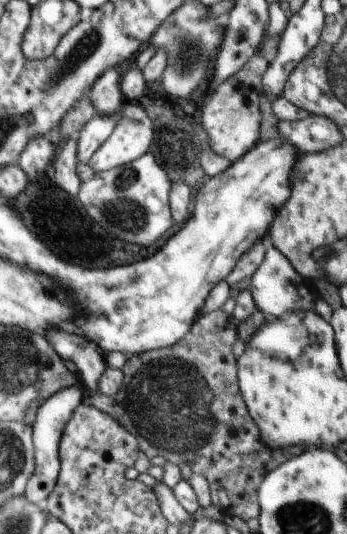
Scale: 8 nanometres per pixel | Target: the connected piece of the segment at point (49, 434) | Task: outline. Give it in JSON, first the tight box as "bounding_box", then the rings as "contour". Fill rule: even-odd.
{"bounding_box":[24,384,84,504],"contour":[[[79,384],[64,388],[64,390],[56,392],[37,409],[33,428],[33,451],[35,458],[34,474],[28,479],[24,496],[34,504],[42,504],[42,500],[46,500],[57,483],[59,472],[61,469],[61,460],[59,457],[60,439],[66,423],[70,420],[74,410],[78,408],[78,404],[84,402],[84,392]]]}

